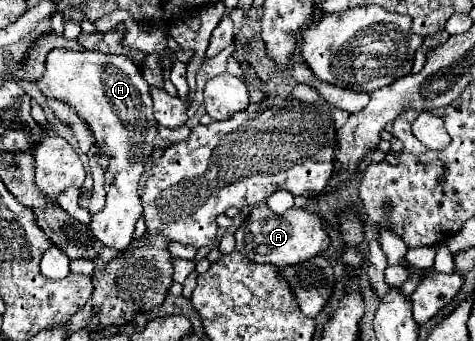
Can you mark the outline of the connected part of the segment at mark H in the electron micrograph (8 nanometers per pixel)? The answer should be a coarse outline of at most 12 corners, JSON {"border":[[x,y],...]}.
{"border":[[53,49],[37,83],[89,123],[107,201],[89,227],[127,247],[161,143],[125,55]]}

